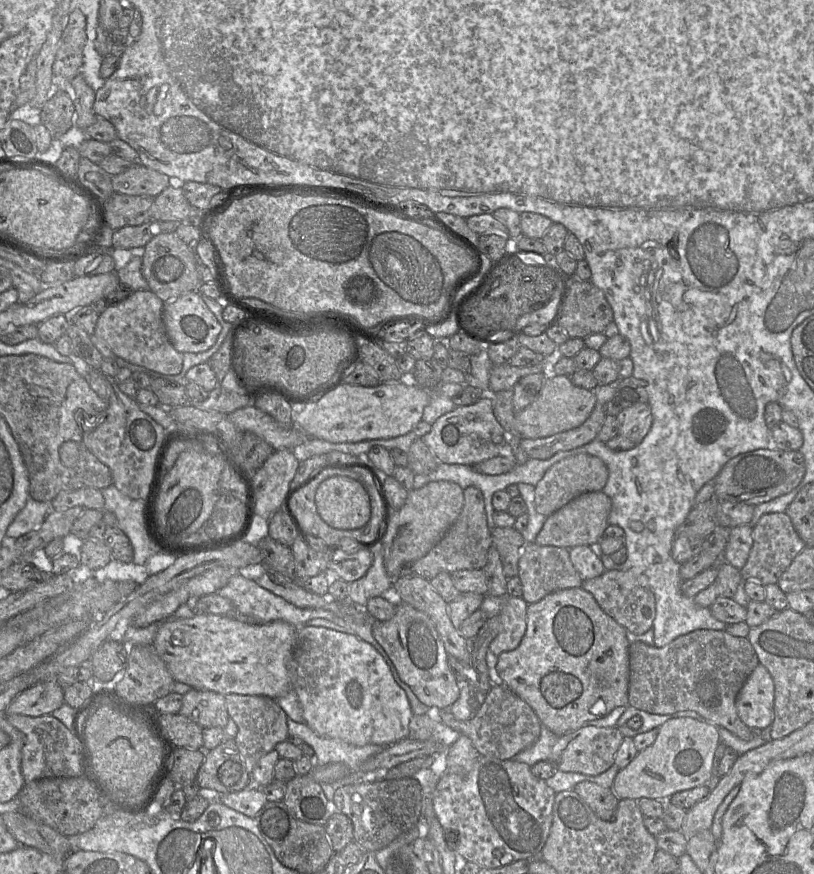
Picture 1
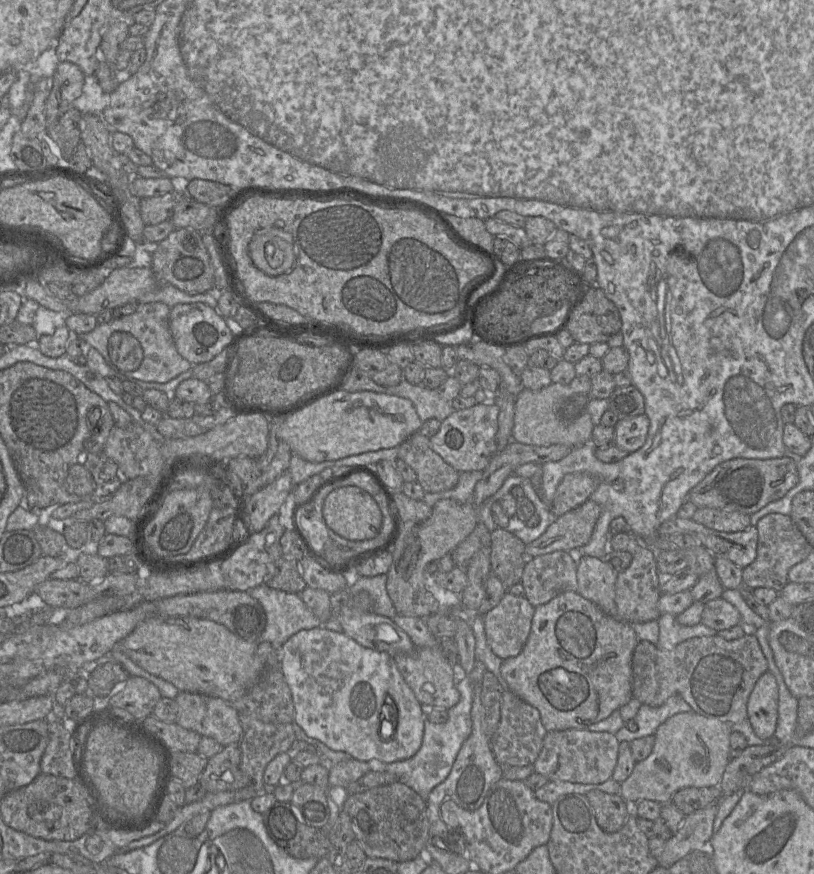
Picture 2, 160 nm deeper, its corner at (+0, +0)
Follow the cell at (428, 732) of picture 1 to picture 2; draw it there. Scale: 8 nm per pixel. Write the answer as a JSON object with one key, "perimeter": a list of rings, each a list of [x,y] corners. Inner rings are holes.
{"perimeter":[[[475,662],[474,669],[468,676],[466,675],[458,676],[458,679],[456,680],[456,688],[460,693],[460,699],[458,703],[452,708],[447,710],[448,719],[446,722],[436,724],[430,722],[428,719],[425,720],[422,745],[419,751],[413,757],[402,761],[392,762],[387,765],[380,765],[381,768],[385,768],[386,772],[394,774],[399,782],[404,783],[408,787],[412,788],[425,801],[428,799],[431,791],[448,777],[462,744],[471,734],[472,731],[471,707],[472,707],[472,699],[473,699],[473,688],[474,688],[474,684],[480,684],[480,696],[481,696],[482,677],[485,671],[486,668],[483,663]]]}

